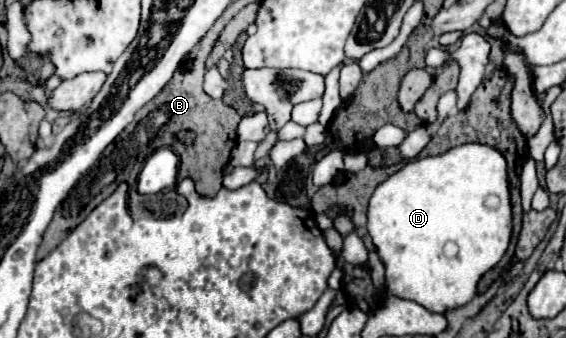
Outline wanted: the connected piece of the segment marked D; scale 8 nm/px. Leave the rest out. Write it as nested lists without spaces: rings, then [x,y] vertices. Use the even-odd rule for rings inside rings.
[[[473,142],[473,144],[463,144],[463,146],[455,146],[443,154],[437,154],[437,156],[425,156],[425,158],[417,158],[413,162],[407,162],[401,170],[397,170],[395,174],[391,174],[385,182],[381,182],[371,200],[369,200],[369,222],[367,222],[367,228],[369,228],[369,234],[373,238],[373,244],[377,248],[377,254],[385,266],[385,278],[387,278],[387,292],[397,296],[397,298],[409,298],[421,306],[425,306],[429,312],[437,312],[437,314],[445,314],[447,310],[455,310],[455,308],[461,308],[465,304],[469,304],[475,296],[477,296],[477,284],[481,280],[481,276],[493,268],[501,256],[505,254],[507,246],[509,246],[509,240],[511,240],[511,192],[509,192],[509,176],[507,176],[507,160],[503,158],[503,154],[489,146],[489,144],[479,144],[479,142]],[[489,196],[497,196],[499,198],[499,206],[497,208],[487,208],[485,206],[485,200]]]

